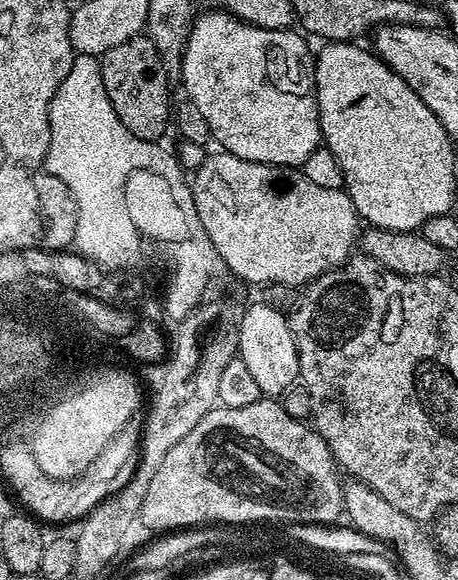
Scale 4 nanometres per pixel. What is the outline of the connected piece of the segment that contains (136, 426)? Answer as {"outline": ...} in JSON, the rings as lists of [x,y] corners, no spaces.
{"outline":[[[141,414],[133,415],[124,425],[124,429],[120,429],[120,433],[116,433],[116,437],[112,437],[112,441],[104,445],[104,453],[96,457],[96,461],[85,471],[85,474],[79,475],[77,479],[54,482],[54,485],[32,487],[34,491],[24,491],[32,495],[24,495],[18,498],[17,502],[35,519],[46,525],[74,522],[77,524],[85,519],[88,513],[92,513],[92,509],[96,509],[96,505],[100,505],[107,497],[124,489],[124,485],[128,485],[128,481],[136,473],[140,458],[143,422]]]}

